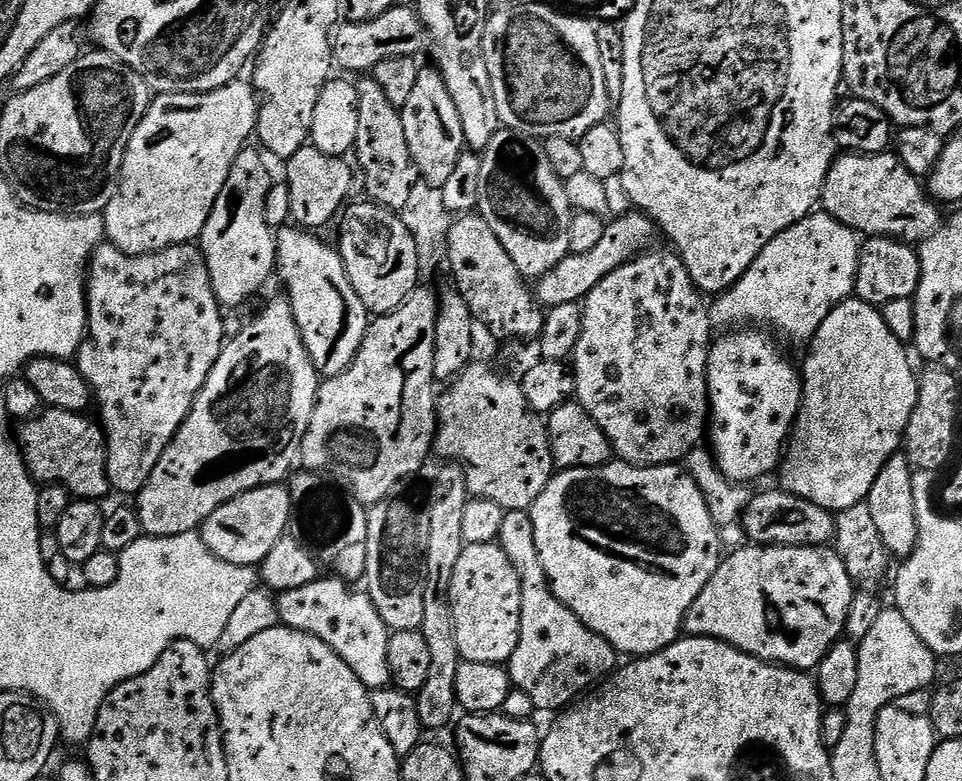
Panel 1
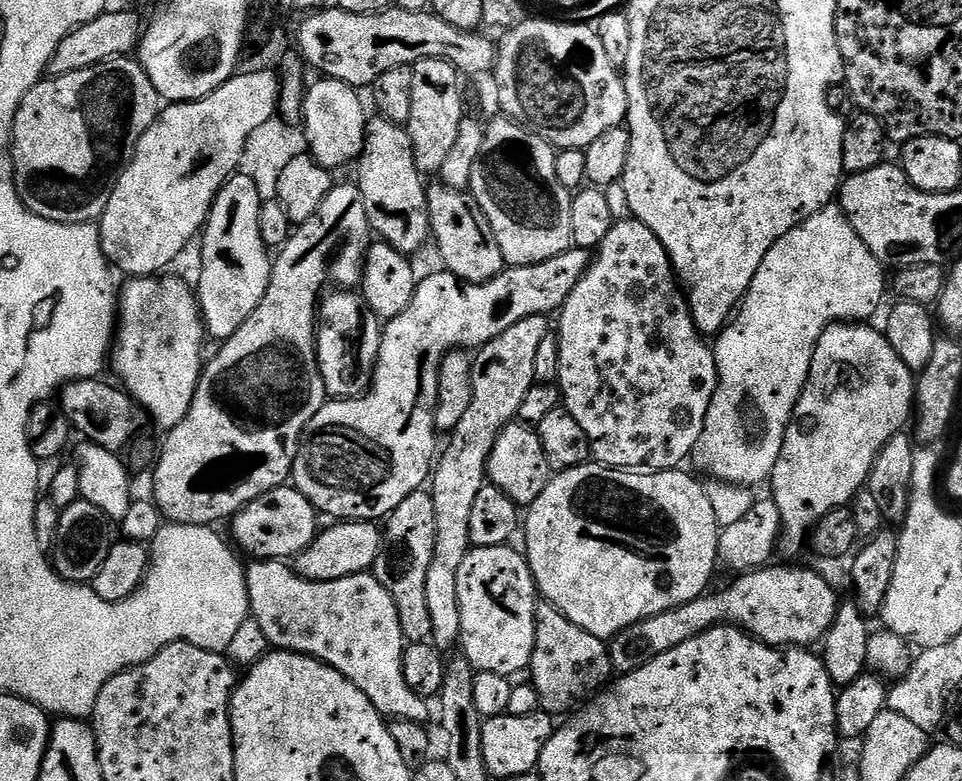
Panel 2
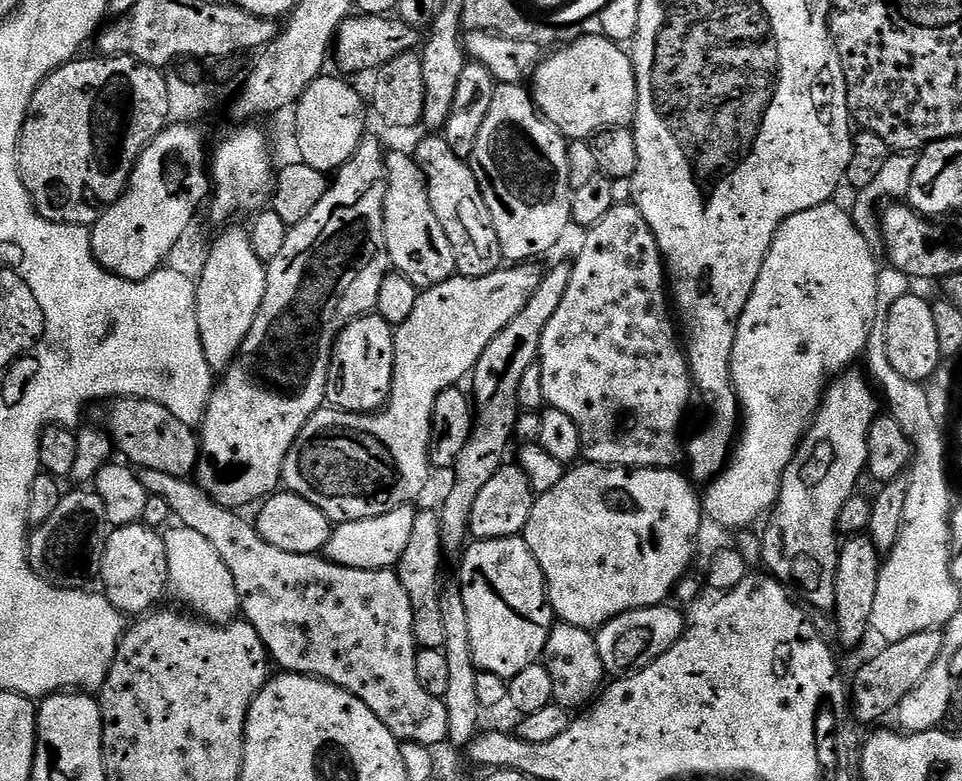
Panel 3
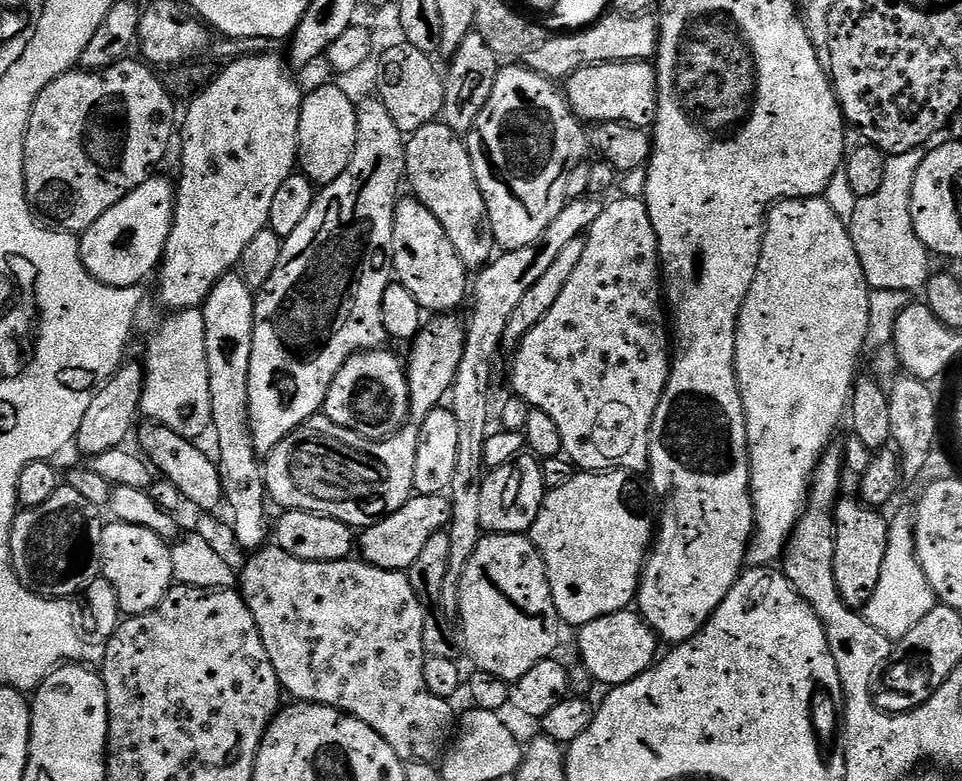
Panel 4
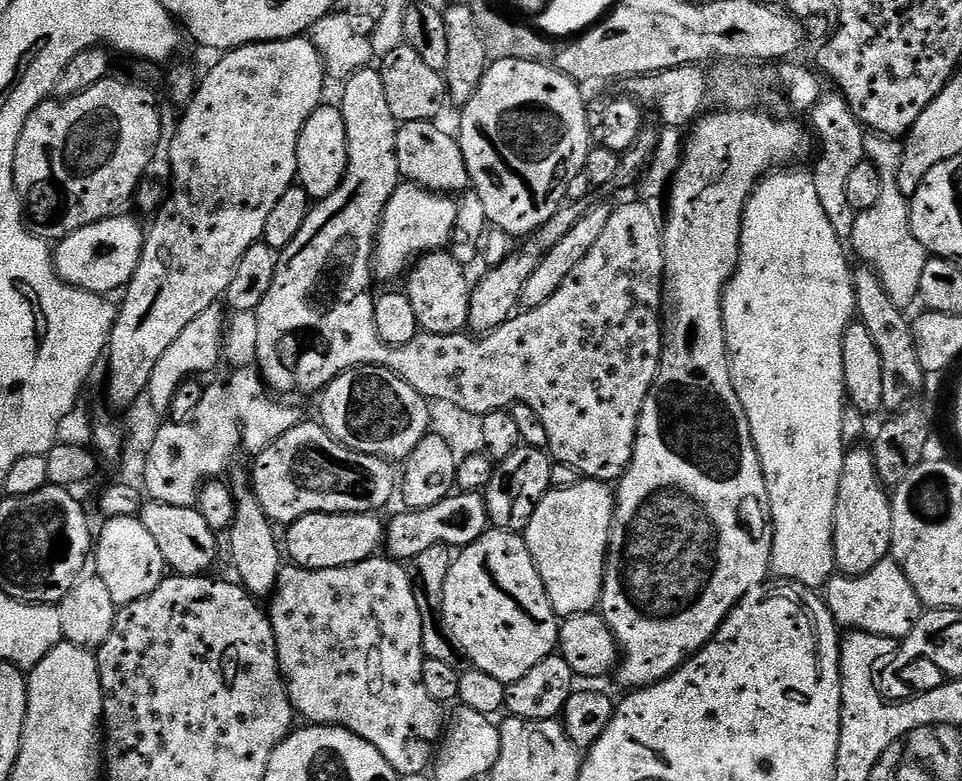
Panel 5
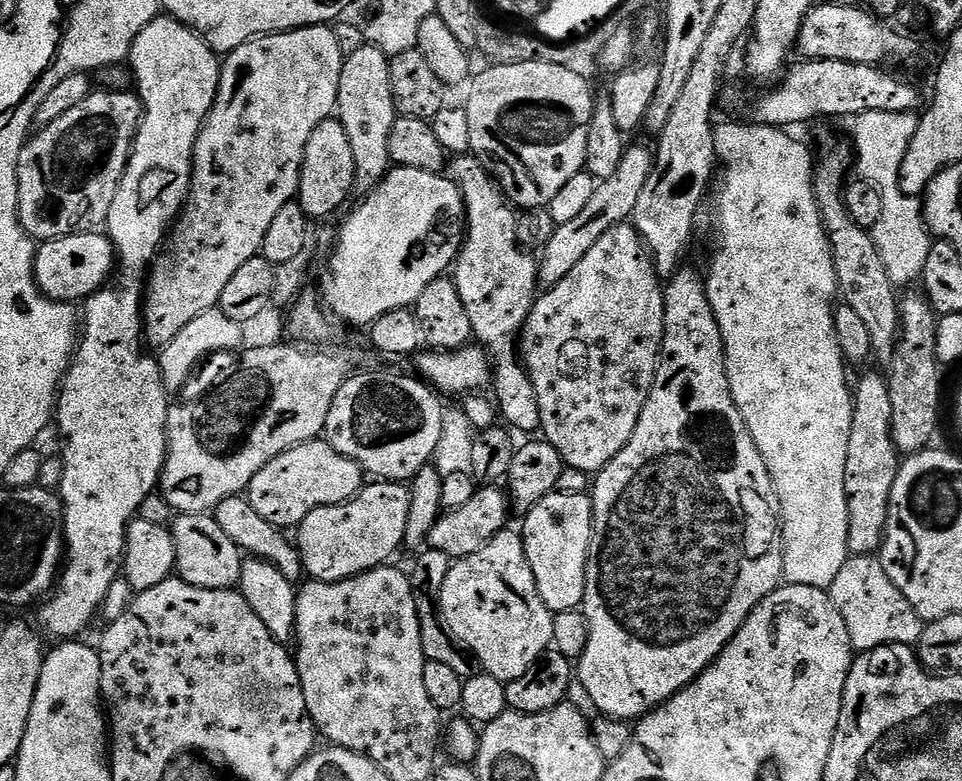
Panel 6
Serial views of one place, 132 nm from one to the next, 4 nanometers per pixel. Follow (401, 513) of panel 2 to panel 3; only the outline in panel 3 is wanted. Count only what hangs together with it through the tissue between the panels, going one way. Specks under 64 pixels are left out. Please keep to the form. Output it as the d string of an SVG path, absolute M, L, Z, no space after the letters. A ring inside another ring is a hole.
M417 511L416 521L414 522L414 534L410 536L410 546L406 546L406 554L402 554L398 565L398 575L402 586L406 586L412 593L412 609L414 610L414 632L416 634L416 643L420 648L438 648L443 649L446 642L446 625L442 618L442 602L440 601L441 593L435 592L434 589L440 584L440 563L446 559L444 551L444 535L440 525L439 511L423 512Z

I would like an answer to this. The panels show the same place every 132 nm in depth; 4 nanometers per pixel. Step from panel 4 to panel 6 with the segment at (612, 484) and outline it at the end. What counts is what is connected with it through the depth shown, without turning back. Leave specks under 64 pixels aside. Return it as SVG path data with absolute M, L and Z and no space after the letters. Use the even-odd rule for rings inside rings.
M551 492L538 506L534 506L523 517L524 549L530 562L530 570L534 570L534 582L538 586L538 594L542 594L542 602L555 614L571 608L579 609L584 602L586 590L586 566L588 551L592 541L592 498L591 495L578 492Z

